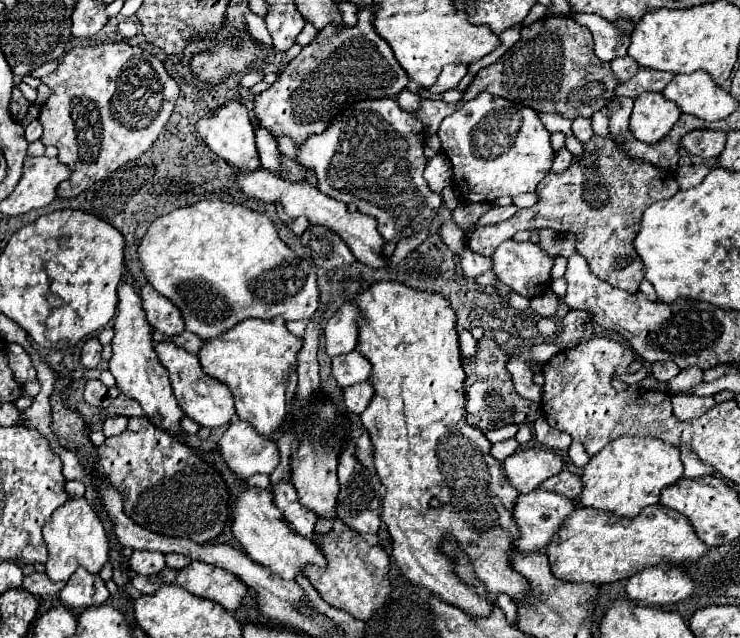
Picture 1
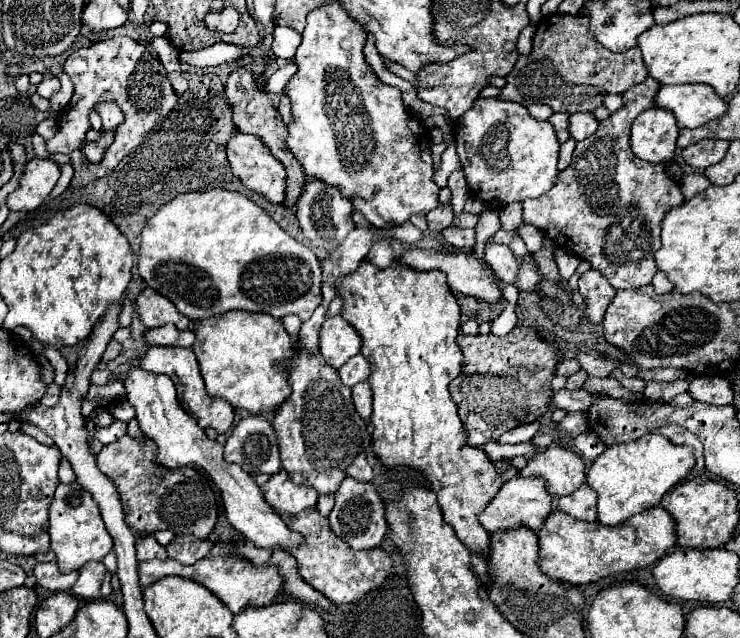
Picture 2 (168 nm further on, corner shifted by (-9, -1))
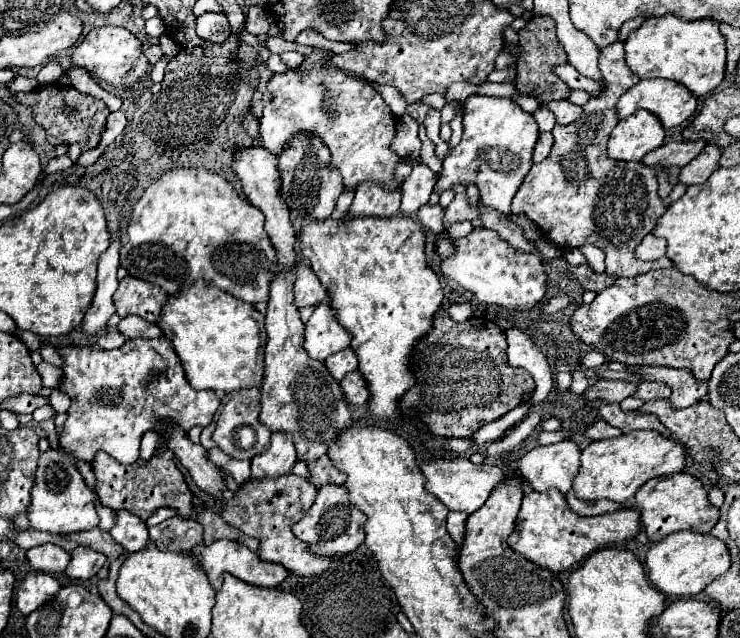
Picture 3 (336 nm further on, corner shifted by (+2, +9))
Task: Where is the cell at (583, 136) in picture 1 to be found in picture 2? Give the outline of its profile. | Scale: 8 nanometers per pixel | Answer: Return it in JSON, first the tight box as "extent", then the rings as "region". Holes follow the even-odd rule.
{"extent":[569,112,599,140],"region":[[[585,112],[569,114],[569,134],[575,140],[583,140],[583,138],[591,136],[591,132],[595,132],[597,126],[599,126],[599,122],[595,120],[593,114],[585,114]]]}

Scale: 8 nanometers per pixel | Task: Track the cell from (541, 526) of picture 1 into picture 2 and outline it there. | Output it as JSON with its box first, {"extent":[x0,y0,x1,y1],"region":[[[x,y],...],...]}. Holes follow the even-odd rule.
{"extent":[479,476,553,532],"region":[[[515,476],[499,488],[499,492],[493,496],[493,500],[485,506],[485,510],[479,514],[479,522],[487,532],[497,532],[497,530],[507,530],[515,526],[529,526],[531,530],[539,530],[549,512],[553,510],[551,506],[551,494],[545,490],[545,482],[539,478],[523,478]]]}

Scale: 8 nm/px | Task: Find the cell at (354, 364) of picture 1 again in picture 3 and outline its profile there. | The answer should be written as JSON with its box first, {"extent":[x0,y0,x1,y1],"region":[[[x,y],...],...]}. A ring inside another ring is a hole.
{"extent":[326,348,358,380],"region":[[[344,348],[332,356],[326,358],[326,368],[330,370],[330,374],[336,378],[336,380],[342,380],[344,374],[352,372],[358,368],[358,356],[352,348]]]}

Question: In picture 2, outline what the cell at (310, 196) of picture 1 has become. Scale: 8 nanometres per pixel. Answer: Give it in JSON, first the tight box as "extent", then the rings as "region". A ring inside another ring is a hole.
{"extent":[399,250,503,304],"region":[[[409,250],[399,258],[403,264],[415,268],[415,270],[441,270],[445,272],[451,290],[465,294],[465,296],[473,296],[479,298],[487,304],[497,304],[503,298],[503,292],[499,288],[499,278],[495,276],[495,272],[489,268],[489,264],[479,262],[475,256],[465,256],[465,254],[439,254],[439,252],[431,252],[431,250]]]}

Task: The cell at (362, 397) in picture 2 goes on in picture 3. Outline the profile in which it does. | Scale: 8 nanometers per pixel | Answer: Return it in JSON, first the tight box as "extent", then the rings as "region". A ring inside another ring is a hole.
{"extent":[340,372,368,406],"region":[[[348,372],[342,382],[340,382],[342,390],[344,390],[344,396],[350,404],[354,406],[362,406],[368,402],[368,390],[366,390],[366,382],[364,378],[360,376],[360,372]]]}

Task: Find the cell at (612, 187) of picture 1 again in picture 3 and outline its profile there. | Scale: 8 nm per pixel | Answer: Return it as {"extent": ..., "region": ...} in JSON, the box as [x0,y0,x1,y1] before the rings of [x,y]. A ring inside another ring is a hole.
{"extent":[512,42,666,278],"region":[[[616,42],[602,50],[600,72],[604,76],[604,82],[608,84],[606,90],[598,98],[590,98],[584,104],[584,112],[576,122],[572,122],[568,126],[554,126],[552,152],[548,154],[548,158],[544,162],[534,164],[532,170],[528,172],[528,176],[524,178],[524,184],[520,186],[520,190],[516,192],[516,196],[512,200],[512,214],[526,214],[560,248],[580,248],[584,244],[598,246],[606,254],[606,274],[616,276],[616,278],[630,278],[630,276],[636,276],[636,274],[642,274],[648,270],[648,262],[638,262],[634,258],[634,248],[642,242],[642,238],[646,234],[652,232],[652,228],[656,226],[656,220],[664,214],[666,204],[658,196],[656,174],[650,166],[646,166],[642,162],[612,160],[606,152],[610,132],[618,122],[616,102],[620,100],[620,96],[626,90],[630,90],[640,80],[626,64],[622,42]]]}

